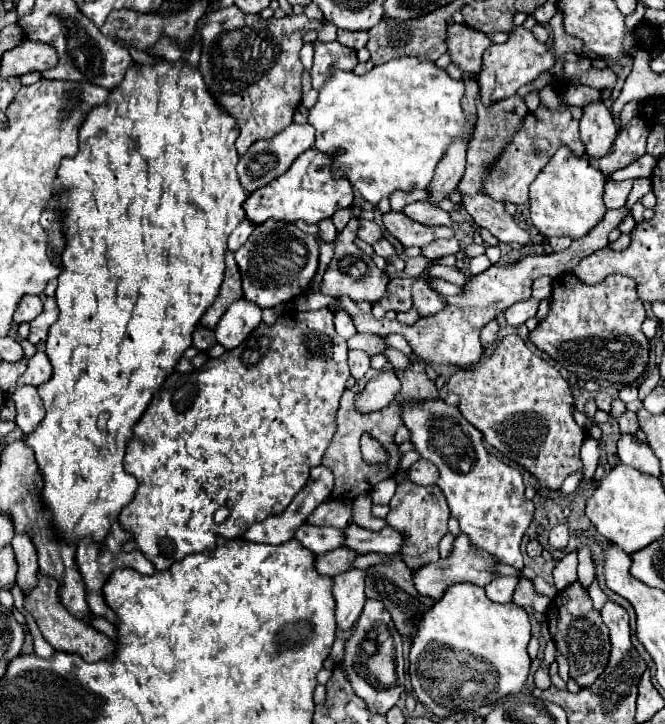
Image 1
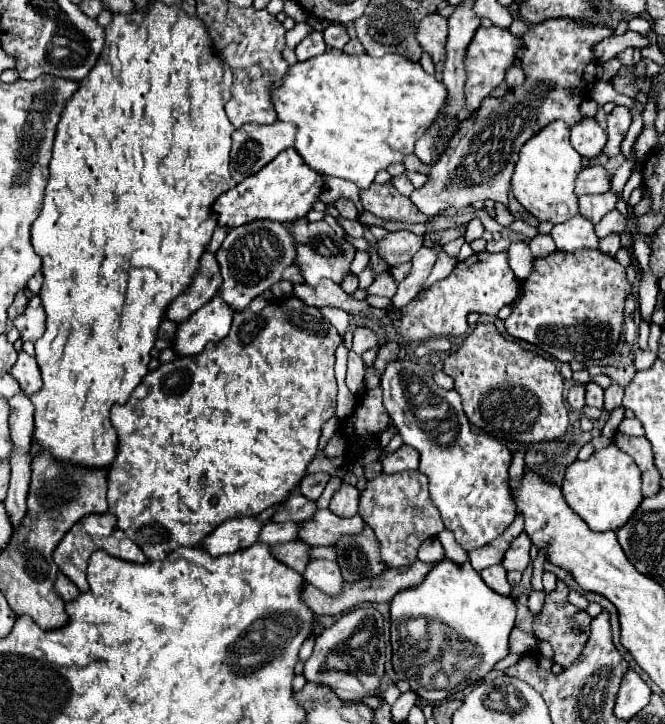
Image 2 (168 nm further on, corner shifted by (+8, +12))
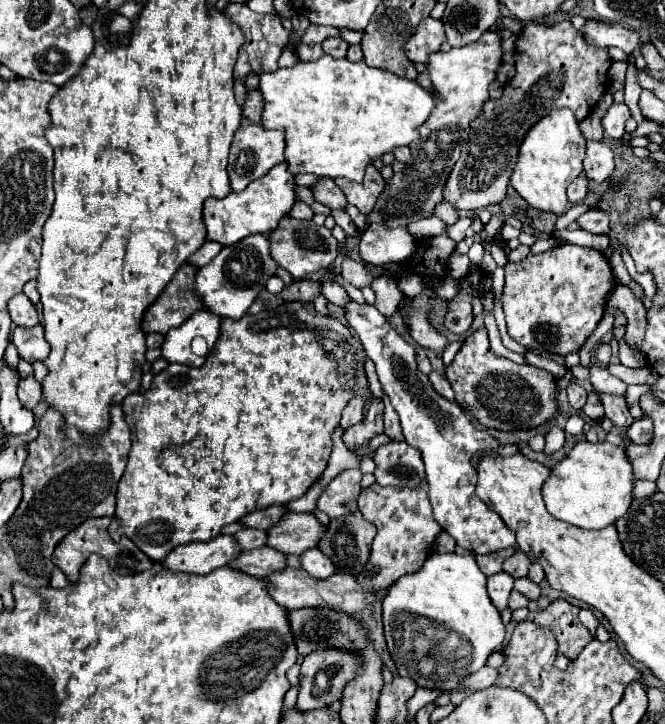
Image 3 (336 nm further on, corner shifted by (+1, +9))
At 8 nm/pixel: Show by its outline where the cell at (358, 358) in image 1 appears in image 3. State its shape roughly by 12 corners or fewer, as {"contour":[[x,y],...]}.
{"contour":[[370,389],[358,391],[342,413],[344,431],[362,421]]}

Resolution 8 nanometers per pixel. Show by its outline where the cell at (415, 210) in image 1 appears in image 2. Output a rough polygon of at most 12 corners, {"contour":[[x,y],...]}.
{"contour":[[551,18],[519,36],[525,82],[461,122],[411,202],[507,204],[519,148],[577,124],[613,32]]}

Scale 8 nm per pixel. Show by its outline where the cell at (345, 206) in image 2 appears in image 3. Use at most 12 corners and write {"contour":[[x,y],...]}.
{"contour":[[332,179],[314,185],[314,197],[330,209],[346,209],[346,195]]}

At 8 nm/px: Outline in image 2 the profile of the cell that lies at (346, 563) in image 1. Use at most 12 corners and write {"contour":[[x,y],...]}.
{"contour":[[299,540],[271,546],[273,558],[303,574],[309,546]]}

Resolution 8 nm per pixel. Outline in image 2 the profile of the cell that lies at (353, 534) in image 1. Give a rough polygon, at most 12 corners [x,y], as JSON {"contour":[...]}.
{"contour":[[319,510],[299,524],[299,540],[331,546],[343,534],[355,534],[361,516],[339,518]]}

